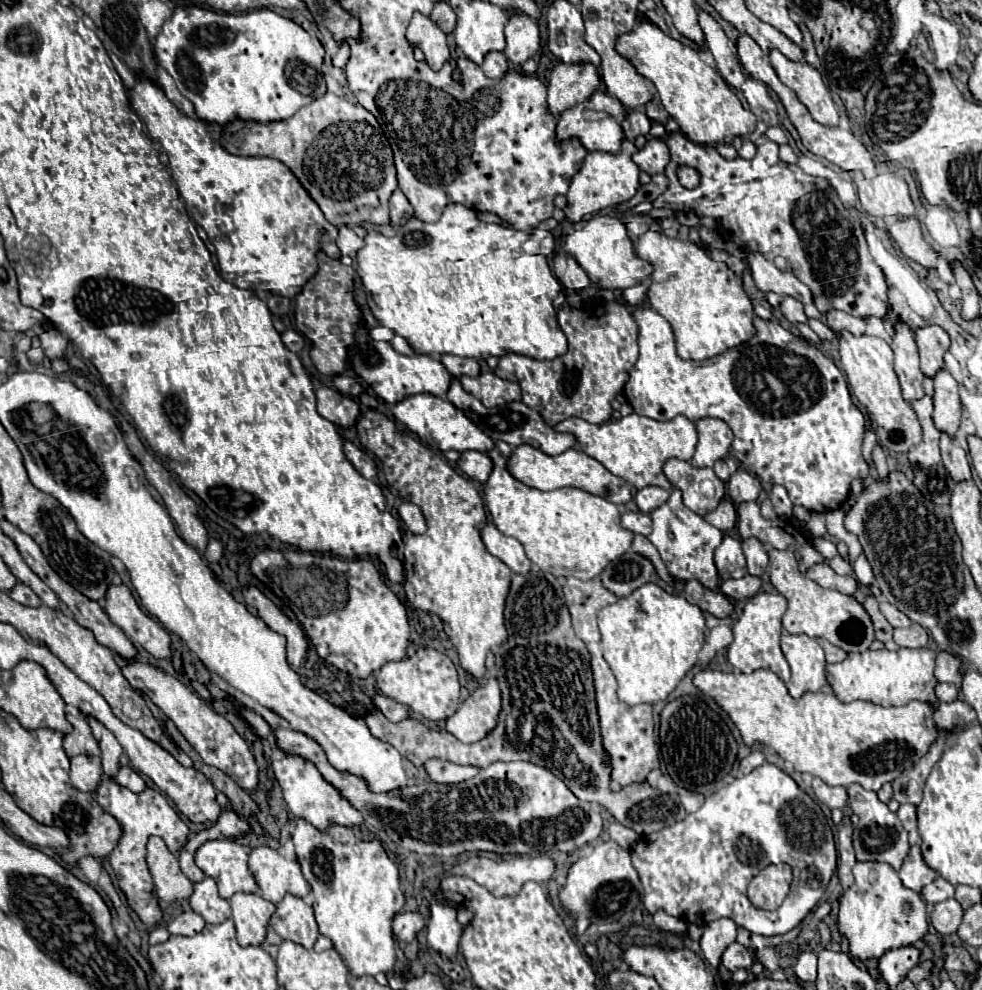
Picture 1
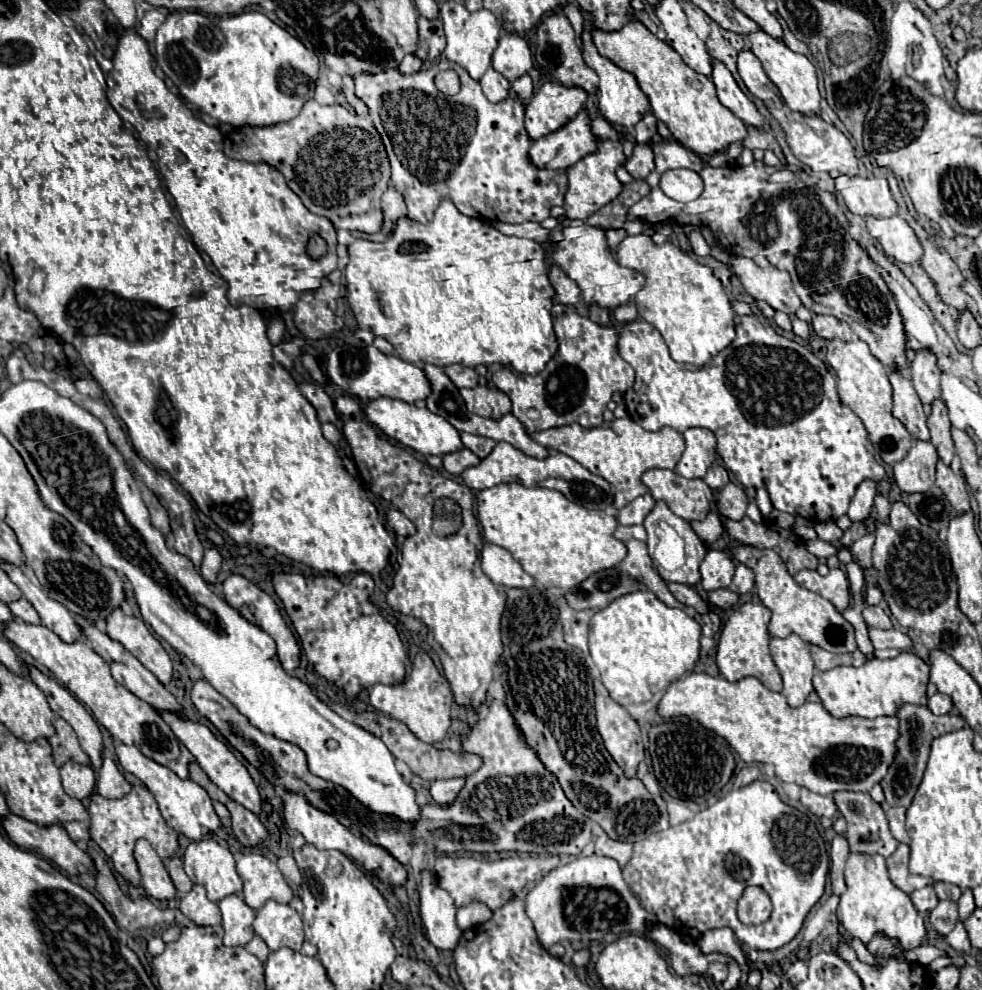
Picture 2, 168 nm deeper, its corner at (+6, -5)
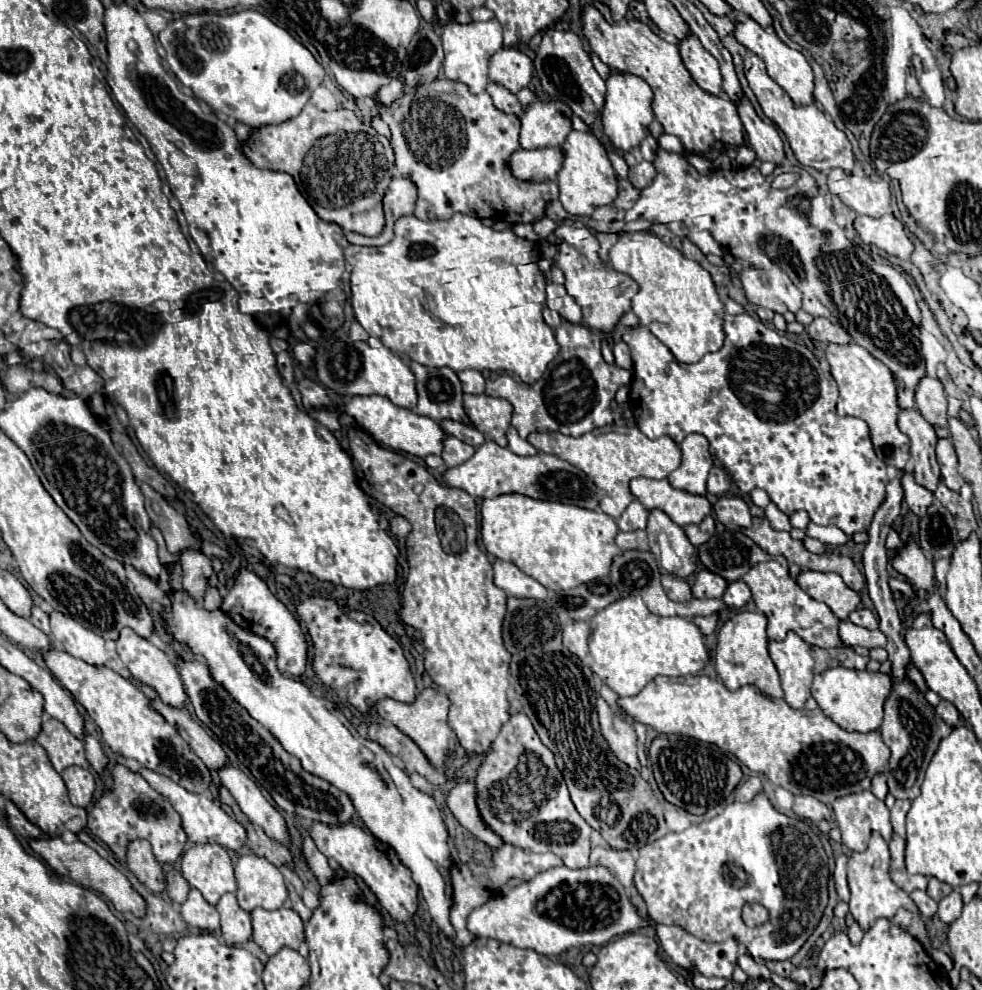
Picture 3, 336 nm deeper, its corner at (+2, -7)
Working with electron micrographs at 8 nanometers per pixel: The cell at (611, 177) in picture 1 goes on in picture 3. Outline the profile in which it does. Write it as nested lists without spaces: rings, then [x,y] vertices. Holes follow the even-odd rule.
[[[572,130],[568,140],[562,144],[564,150],[564,164],[558,172],[558,188],[560,188],[560,202],[564,210],[572,216],[590,218],[598,206],[612,204],[618,196],[618,180],[608,158],[608,150],[592,132],[578,132]]]

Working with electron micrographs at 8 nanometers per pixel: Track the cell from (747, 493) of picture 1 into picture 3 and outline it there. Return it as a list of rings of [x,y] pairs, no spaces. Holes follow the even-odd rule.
[[[722,496],[714,504],[714,512],[716,512],[716,518],[726,528],[750,528],[752,526],[748,504],[738,496]]]

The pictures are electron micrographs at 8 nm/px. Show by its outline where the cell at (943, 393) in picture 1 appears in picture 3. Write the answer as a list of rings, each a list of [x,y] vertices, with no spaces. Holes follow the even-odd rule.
[[[938,438],[936,458],[938,458],[940,470],[942,470],[944,484],[948,484],[948,488],[952,488],[952,490],[960,490],[960,486],[964,484],[964,478],[958,474],[958,458],[956,458],[950,438]]]

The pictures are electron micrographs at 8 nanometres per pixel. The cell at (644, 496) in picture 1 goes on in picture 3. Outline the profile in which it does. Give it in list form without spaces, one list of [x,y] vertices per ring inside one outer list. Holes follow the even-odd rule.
[[[634,500],[626,510],[624,514],[618,518],[618,528],[622,532],[630,532],[630,530],[644,530],[646,528],[646,520],[648,520],[648,508]]]

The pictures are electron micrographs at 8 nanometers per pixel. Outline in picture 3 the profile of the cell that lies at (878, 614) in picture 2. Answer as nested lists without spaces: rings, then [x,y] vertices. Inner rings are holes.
[[[858,608],[848,618],[856,626],[864,626],[864,628],[870,628],[870,630],[876,630],[878,628],[878,620],[876,620],[876,616],[868,608]]]

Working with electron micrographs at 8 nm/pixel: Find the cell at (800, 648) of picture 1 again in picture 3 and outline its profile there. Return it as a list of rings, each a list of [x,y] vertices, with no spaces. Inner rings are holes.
[[[790,632],[782,642],[770,642],[768,650],[782,680],[784,700],[792,708],[804,708],[814,678],[810,646],[796,632]]]

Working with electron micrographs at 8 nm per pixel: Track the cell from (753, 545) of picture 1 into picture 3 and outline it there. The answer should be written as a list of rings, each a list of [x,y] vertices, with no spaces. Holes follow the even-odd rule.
[[[736,580],[736,582],[730,582],[730,584],[728,584],[722,600],[724,600],[726,608],[730,608],[730,610],[740,610],[740,608],[744,608],[744,606],[748,604],[750,596],[752,596],[752,594],[750,594],[748,584],[742,582],[742,580]]]

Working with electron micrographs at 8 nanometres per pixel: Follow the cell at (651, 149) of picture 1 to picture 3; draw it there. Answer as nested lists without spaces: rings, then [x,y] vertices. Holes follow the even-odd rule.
[[[648,160],[638,162],[638,164],[632,166],[630,172],[628,172],[628,180],[630,180],[636,188],[640,188],[640,190],[644,188],[644,184],[648,184],[648,180],[652,180],[652,176],[656,176],[656,168],[654,168],[654,164],[648,162]]]

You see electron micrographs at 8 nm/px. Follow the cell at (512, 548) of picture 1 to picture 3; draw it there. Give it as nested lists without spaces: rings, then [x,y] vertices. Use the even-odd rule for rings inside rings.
[[[494,560],[494,584],[508,596],[538,600],[546,600],[548,596],[548,590],[538,580],[524,574],[516,564],[504,560]]]

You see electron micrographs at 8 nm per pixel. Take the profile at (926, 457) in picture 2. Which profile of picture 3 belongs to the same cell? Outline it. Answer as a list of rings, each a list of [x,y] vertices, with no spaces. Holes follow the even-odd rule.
[[[906,472],[900,478],[902,488],[904,488],[904,500],[910,506],[910,510],[916,516],[924,516],[924,508],[928,508],[928,504],[932,504],[934,500],[934,492],[930,492],[928,488],[920,486],[914,478],[914,472]]]

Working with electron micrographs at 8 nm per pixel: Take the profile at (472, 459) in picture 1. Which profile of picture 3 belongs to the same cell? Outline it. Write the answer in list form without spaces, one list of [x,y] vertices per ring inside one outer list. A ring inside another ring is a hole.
[[[448,436],[448,440],[444,442],[444,450],[442,450],[442,458],[446,462],[448,468],[454,468],[454,466],[460,466],[464,464],[466,460],[470,460],[474,456],[474,448],[454,436]]]

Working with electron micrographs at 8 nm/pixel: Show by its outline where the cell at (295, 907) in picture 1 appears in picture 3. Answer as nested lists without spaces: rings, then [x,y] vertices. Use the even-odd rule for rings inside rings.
[[[256,908],[250,914],[254,930],[252,938],[268,956],[274,956],[284,946],[298,950],[298,946],[304,942],[304,924],[292,908]]]

